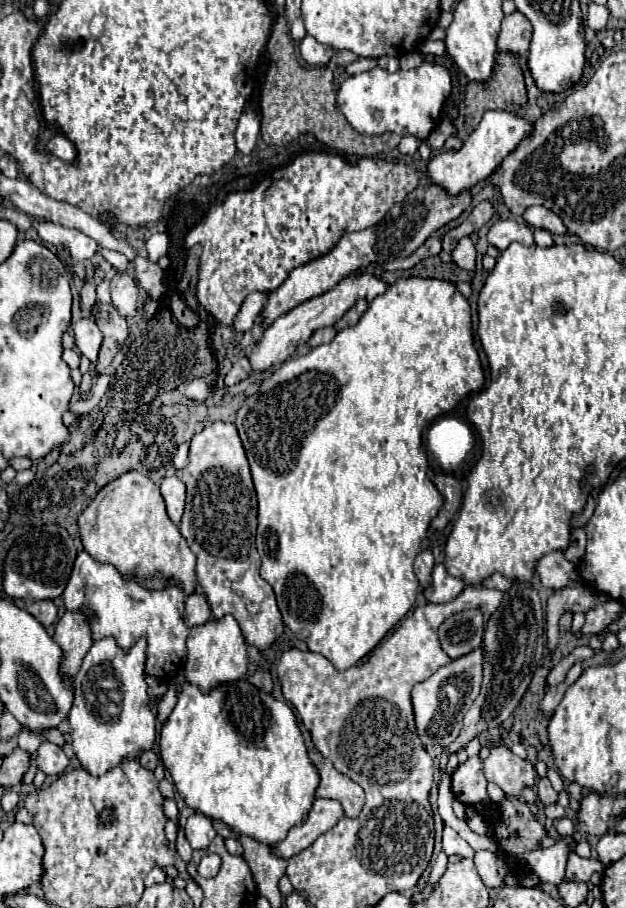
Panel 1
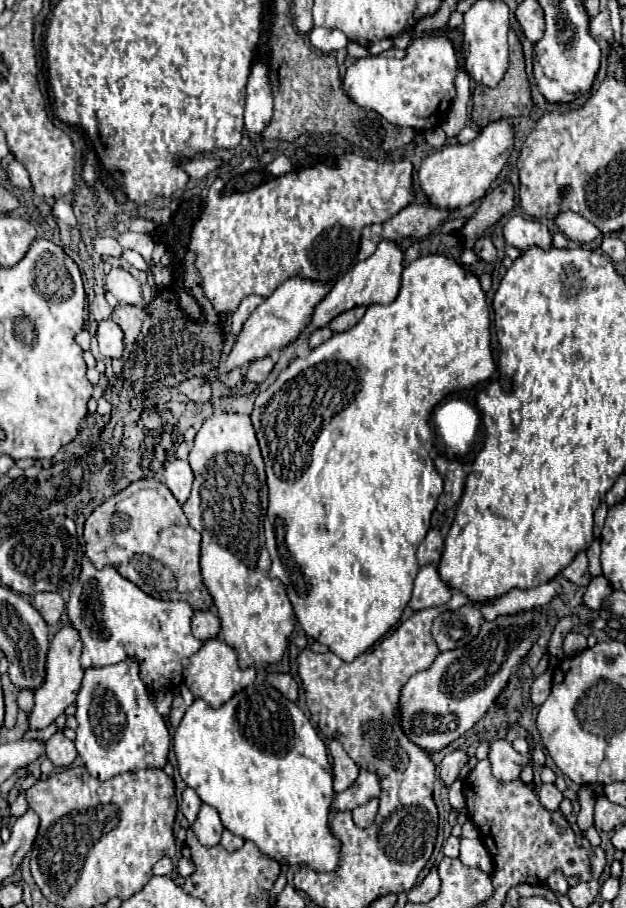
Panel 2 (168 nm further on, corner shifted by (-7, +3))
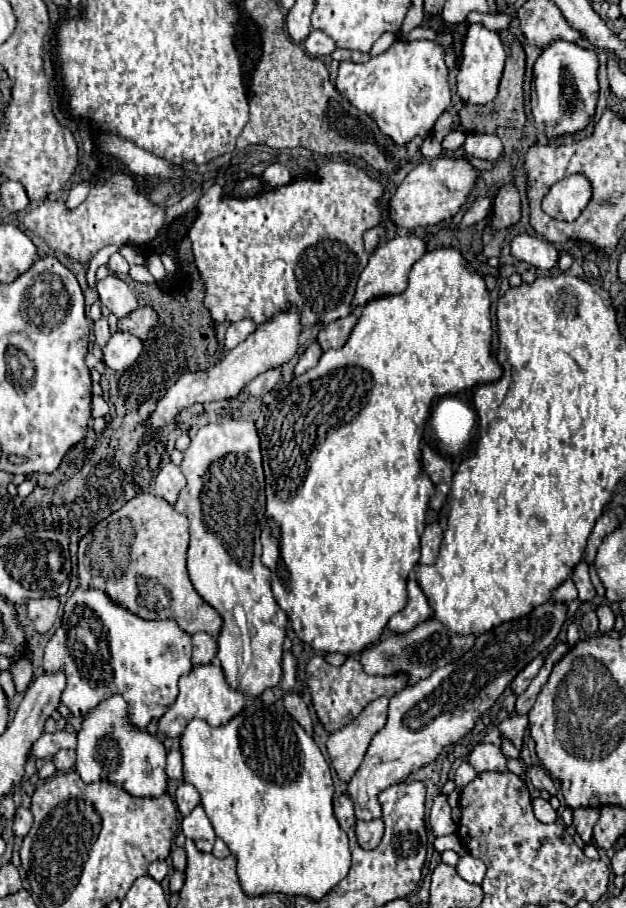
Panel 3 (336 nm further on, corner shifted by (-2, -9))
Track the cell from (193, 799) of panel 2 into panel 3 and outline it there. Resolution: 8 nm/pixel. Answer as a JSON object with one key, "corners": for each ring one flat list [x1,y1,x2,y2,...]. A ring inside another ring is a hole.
{"corners":[[181,783,179,789,177,789,175,803,177,803,177,809,181,811,181,815,185,817,199,805,199,793,189,783]]}

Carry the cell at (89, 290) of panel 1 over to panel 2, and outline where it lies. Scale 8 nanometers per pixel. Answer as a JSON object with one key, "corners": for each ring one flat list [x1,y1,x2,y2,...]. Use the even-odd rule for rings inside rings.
{"corners":[[96,293,94,295,94,301,90,303,90,313,96,321,102,321,102,319,110,319,110,313,112,313,112,307,108,305,104,293]]}

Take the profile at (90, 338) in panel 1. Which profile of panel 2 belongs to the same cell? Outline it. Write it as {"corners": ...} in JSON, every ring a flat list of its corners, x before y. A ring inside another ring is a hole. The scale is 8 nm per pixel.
{"corners":[[112,319,98,323,98,345,100,353,108,359,120,359,124,355,124,331]]}

